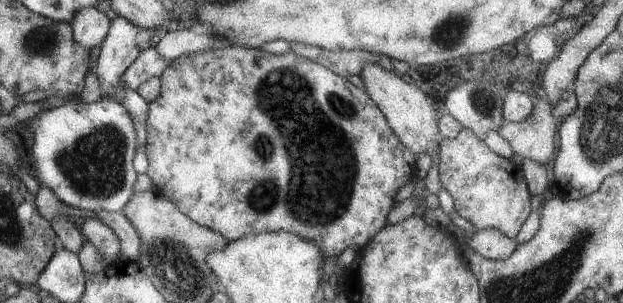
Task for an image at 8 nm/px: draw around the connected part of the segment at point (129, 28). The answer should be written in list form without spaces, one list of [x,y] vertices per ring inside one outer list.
[[[116,16],[111,21],[108,35],[105,41],[101,43],[101,52],[98,57],[98,64],[96,65],[95,73],[98,74],[100,81],[101,97],[111,97],[118,100],[122,106],[126,107],[129,114],[135,119],[135,127],[139,131],[138,143],[139,146],[145,144],[148,138],[148,127],[146,125],[148,119],[149,104],[137,91],[132,91],[126,87],[124,73],[137,61],[141,49],[136,44],[136,33],[138,28],[125,17]]]

